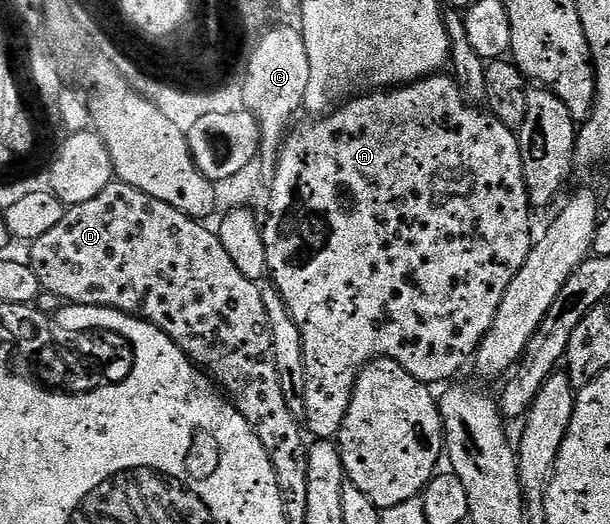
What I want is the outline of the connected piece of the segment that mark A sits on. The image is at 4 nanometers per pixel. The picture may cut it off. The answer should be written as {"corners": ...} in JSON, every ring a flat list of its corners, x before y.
{"corners":[[437,74,416,80,413,84,354,96,327,116,312,118,307,122,309,124,296,124,284,138,266,213,268,221,263,221,262,231,271,283,280,292,304,343,306,398,303,423,311,435,313,432,313,437,332,440,340,435,356,377,372,360,383,358,398,362,411,376,429,386,437,386,443,380,459,374,460,367,475,357,482,338,492,329,494,314,498,314,506,286,510,286,514,274,522,270,530,254,534,231,532,220,528,217,530,205,519,135,507,128,497,116,470,102,451,75]]}

